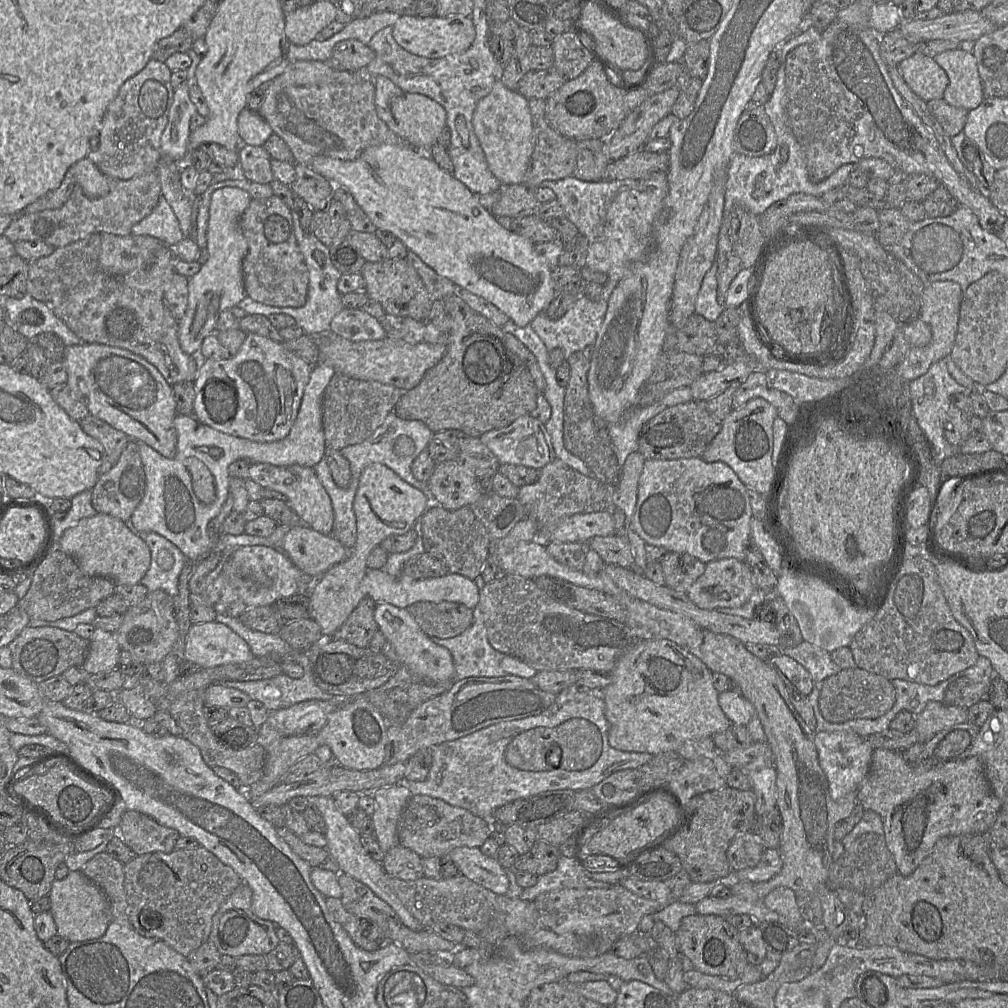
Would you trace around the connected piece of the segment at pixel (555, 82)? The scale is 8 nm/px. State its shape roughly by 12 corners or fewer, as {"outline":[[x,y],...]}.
{"outline":[[556,67],[529,71],[517,92],[548,99],[567,79]]}

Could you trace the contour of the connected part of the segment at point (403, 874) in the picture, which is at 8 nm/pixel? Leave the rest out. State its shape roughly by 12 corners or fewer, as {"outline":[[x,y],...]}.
{"outline":[[401,845],[392,847],[382,866],[390,876],[417,880],[423,858]]}

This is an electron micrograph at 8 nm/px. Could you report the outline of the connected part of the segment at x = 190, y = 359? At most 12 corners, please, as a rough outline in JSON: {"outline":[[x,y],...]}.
{"outline":[[174,248],[67,293],[53,313],[84,343],[123,348],[194,382],[163,297]]}

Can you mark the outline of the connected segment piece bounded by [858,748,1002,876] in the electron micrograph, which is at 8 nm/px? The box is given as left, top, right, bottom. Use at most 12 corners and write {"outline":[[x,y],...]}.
{"outline":[[873,752],[858,802],[903,876],[1002,810],[979,757]]}

